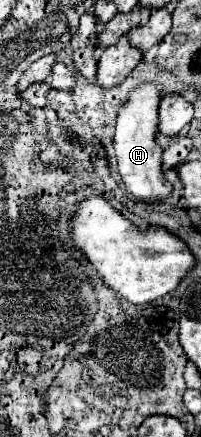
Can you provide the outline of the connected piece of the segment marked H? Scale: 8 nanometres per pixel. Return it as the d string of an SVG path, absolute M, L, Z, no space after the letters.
M141 84L129 92L125 104L117 112L117 130L115 130L115 154L117 168L127 186L127 190L143 202L161 202L171 192L171 182L163 174L163 148L155 142L157 124L159 124L159 102L163 96L161 84Z

